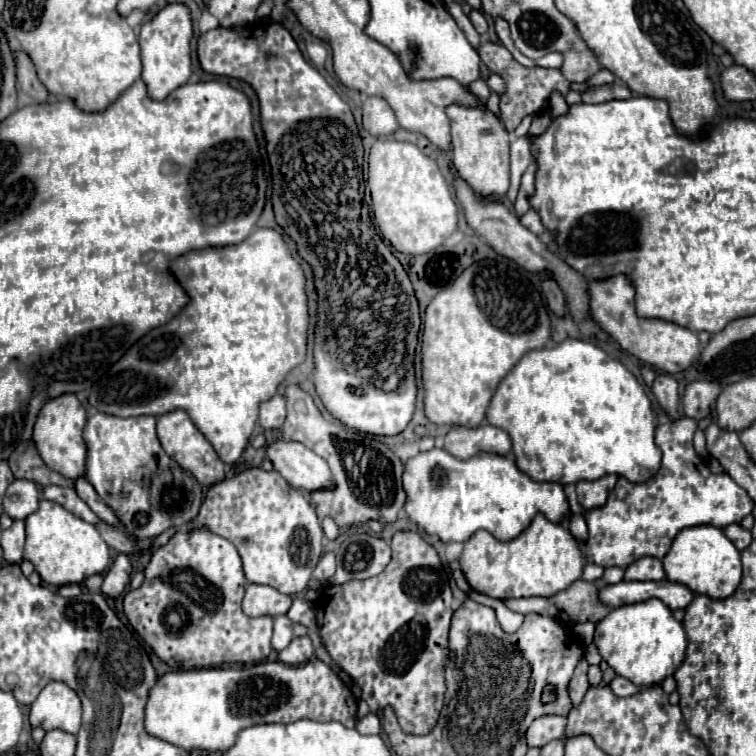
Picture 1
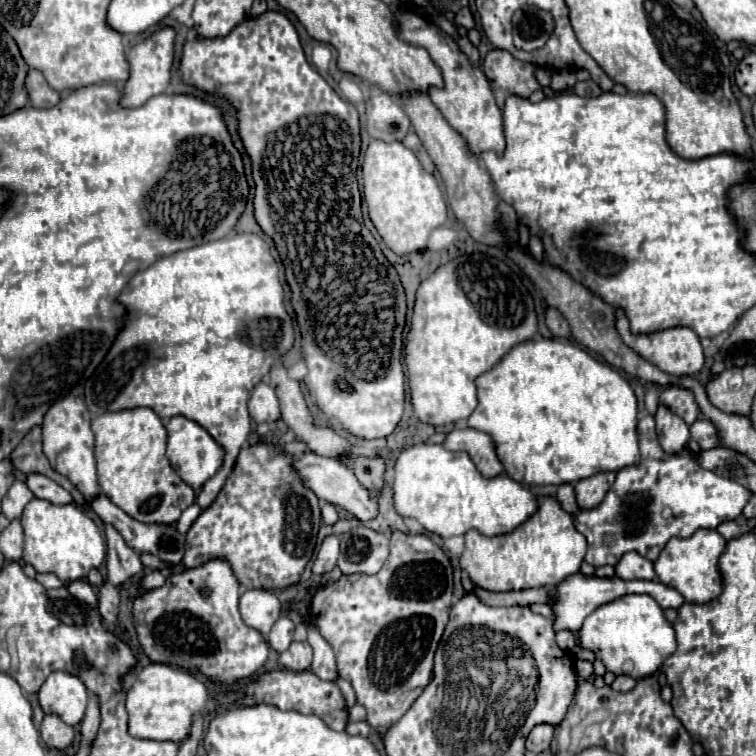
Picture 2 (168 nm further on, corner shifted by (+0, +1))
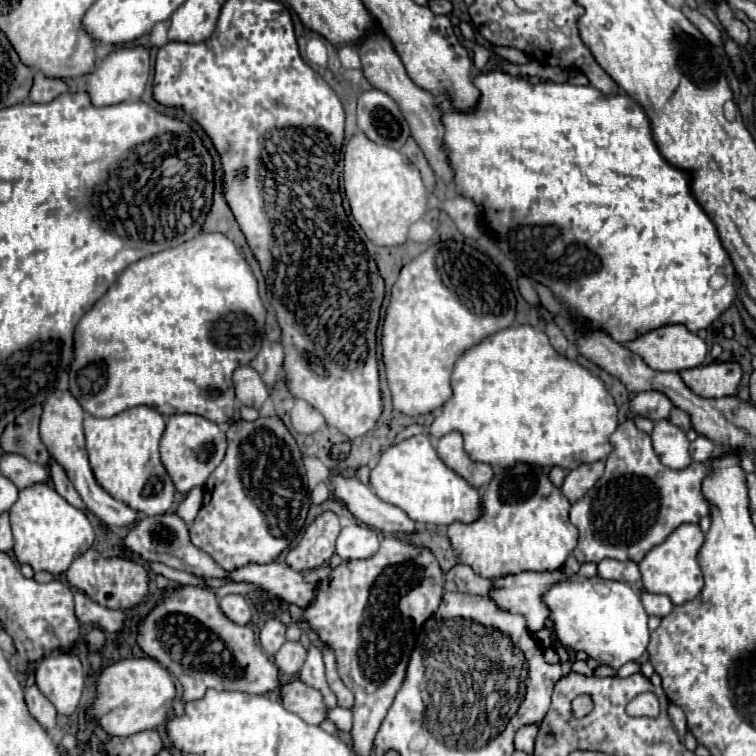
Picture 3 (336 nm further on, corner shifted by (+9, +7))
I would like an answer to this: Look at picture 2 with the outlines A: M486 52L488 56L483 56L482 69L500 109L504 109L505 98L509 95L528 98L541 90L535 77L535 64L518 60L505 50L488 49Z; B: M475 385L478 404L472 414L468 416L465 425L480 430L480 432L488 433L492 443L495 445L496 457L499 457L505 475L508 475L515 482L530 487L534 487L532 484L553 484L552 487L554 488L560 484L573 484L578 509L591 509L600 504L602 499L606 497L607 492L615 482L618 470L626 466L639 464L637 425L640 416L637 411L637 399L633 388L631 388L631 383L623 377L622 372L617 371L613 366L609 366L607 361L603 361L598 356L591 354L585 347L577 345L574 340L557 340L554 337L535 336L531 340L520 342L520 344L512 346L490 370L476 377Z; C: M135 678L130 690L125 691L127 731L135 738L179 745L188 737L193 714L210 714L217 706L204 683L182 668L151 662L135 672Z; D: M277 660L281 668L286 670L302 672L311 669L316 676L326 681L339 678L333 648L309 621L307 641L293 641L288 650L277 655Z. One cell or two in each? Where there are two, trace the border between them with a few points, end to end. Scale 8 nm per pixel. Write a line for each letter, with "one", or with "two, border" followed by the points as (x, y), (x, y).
A: one
B: two, border (615, 473), (613, 471), (600, 471), (583, 477), (573, 485)
C: one
D: two, border (307, 640), (312, 649), (311, 668)

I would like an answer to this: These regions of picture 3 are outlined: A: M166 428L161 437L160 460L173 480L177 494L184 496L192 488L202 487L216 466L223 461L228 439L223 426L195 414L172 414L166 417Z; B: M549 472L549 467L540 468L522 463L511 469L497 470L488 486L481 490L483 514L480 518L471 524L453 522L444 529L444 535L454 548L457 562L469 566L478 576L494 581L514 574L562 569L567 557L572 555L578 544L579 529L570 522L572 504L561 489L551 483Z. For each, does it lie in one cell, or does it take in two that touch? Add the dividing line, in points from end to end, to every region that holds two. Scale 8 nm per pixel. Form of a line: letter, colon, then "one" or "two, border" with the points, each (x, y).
A: one
B: one

